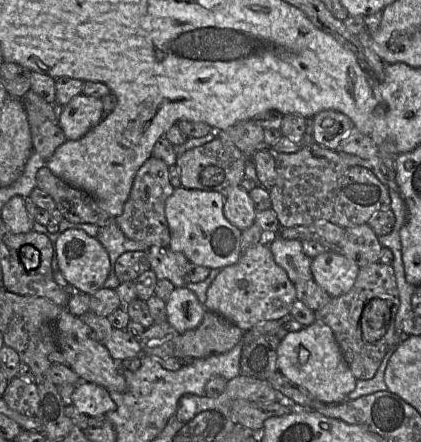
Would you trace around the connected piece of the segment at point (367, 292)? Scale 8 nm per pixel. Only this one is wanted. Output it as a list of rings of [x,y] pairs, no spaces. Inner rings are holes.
[[[380,261],[360,268],[353,287],[345,294],[332,297],[322,309],[315,311],[316,321],[329,326],[341,348],[343,356],[357,380],[372,379],[384,356],[398,342],[395,320],[400,306],[399,290],[392,265]],[[374,298],[383,299],[391,310],[391,319],[385,335],[375,343],[364,341],[361,329],[361,316],[366,303]]]

